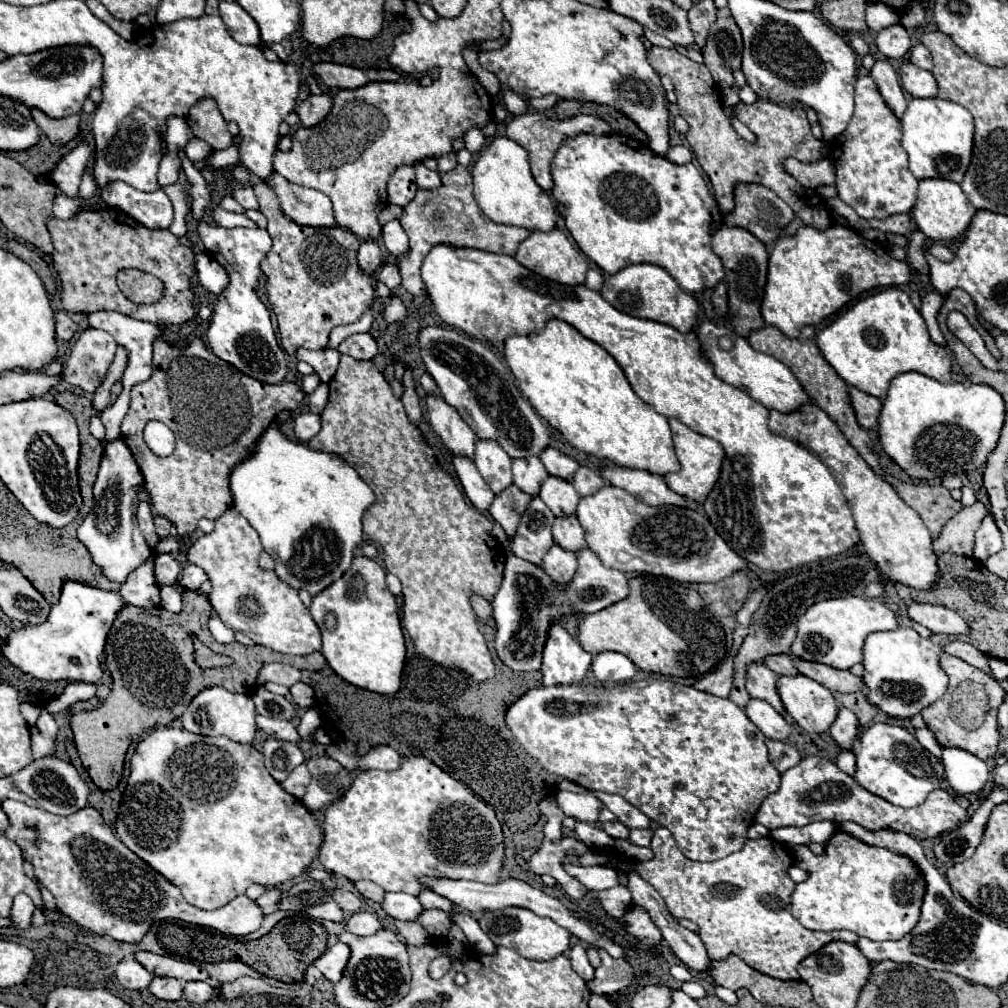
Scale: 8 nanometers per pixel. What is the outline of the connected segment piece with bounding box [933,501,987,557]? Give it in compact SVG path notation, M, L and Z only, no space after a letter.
M979 501L971 507L963 507L957 515L953 515L945 523L941 535L933 541L933 551L937 555L957 553L957 555L971 557L973 535L975 535L977 527L981 525L985 515L987 515L987 509Z

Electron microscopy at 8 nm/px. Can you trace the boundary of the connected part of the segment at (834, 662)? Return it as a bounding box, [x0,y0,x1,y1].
[791,597,897,669]

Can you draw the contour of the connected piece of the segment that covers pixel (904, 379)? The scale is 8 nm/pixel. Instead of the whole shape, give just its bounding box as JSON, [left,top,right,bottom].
[877,371,1005,481]

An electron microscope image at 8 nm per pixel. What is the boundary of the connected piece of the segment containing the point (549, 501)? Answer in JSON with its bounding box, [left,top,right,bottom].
[539,475,579,515]

